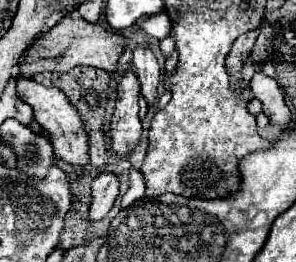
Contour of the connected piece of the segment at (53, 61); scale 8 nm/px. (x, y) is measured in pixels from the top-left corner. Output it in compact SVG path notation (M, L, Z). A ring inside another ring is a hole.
M61 19L51 31L43 33L25 55L25 61L19 65L23 77L33 77L39 71L69 71L77 65L91 65L103 71L117 71L117 61L123 53L127 39L115 29L105 29L99 23L89 23L85 19Z

